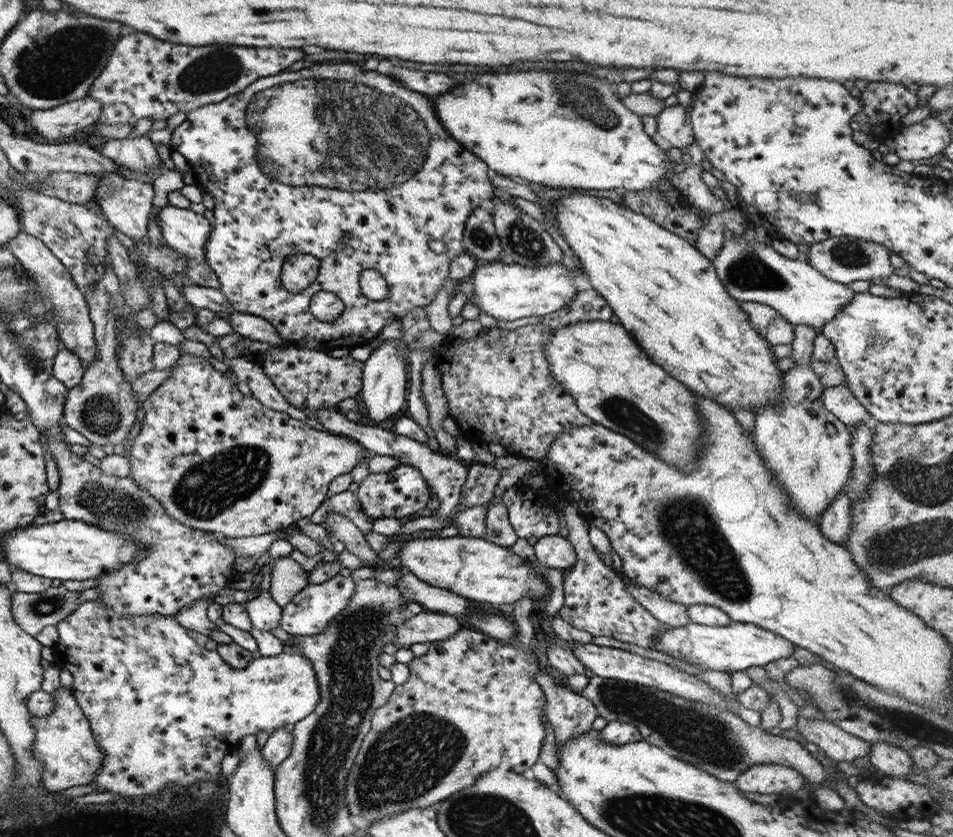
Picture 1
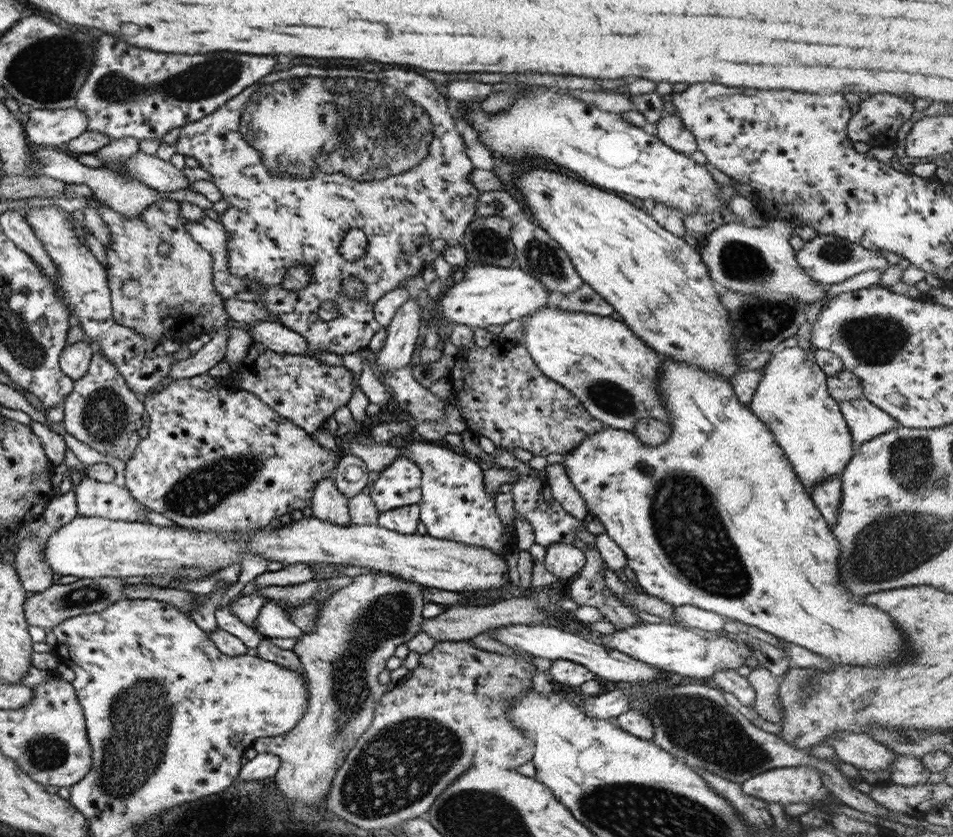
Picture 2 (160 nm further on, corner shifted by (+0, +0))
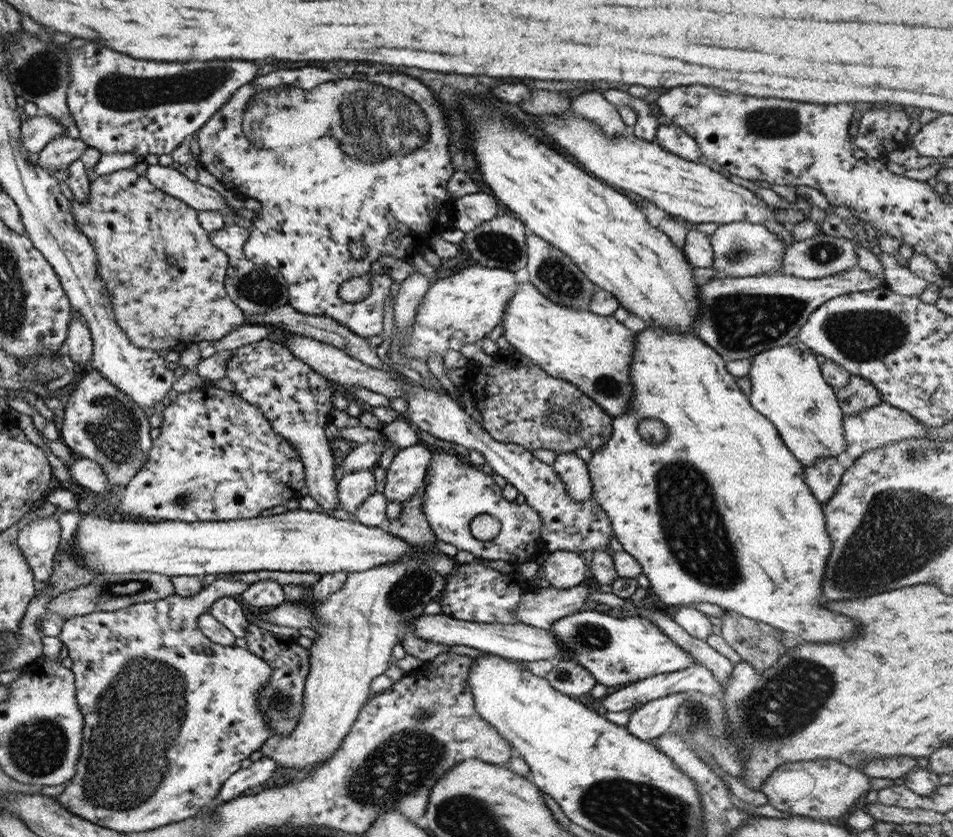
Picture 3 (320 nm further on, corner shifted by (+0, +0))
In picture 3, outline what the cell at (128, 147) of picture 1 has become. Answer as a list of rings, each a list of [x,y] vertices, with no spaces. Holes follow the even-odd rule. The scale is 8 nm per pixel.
[[[158,163],[147,165],[144,176],[157,190],[181,200],[196,211],[209,210],[223,216],[232,214],[223,196],[210,187],[191,181],[179,173],[177,169],[162,166]]]

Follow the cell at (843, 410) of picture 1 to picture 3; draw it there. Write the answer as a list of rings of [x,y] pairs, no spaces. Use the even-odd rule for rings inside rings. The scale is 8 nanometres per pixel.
[[[879,403],[871,408],[866,408],[857,414],[842,416],[843,438],[845,441],[845,450],[843,454],[851,460],[855,460],[861,453],[872,448],[879,448],[904,438],[913,438],[922,434],[923,426],[913,420],[906,412],[895,408],[887,403]]]

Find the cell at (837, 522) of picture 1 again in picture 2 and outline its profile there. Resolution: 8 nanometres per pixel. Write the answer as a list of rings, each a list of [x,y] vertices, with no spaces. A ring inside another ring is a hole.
[[[837,475],[822,480],[809,492],[814,505],[829,527],[835,522],[841,498],[840,478]]]

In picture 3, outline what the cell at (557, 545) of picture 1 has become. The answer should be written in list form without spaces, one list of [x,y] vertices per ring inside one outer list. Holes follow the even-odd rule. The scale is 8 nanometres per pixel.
[[[576,551],[548,552],[543,562],[543,576],[553,588],[571,588],[587,580],[588,566]]]

